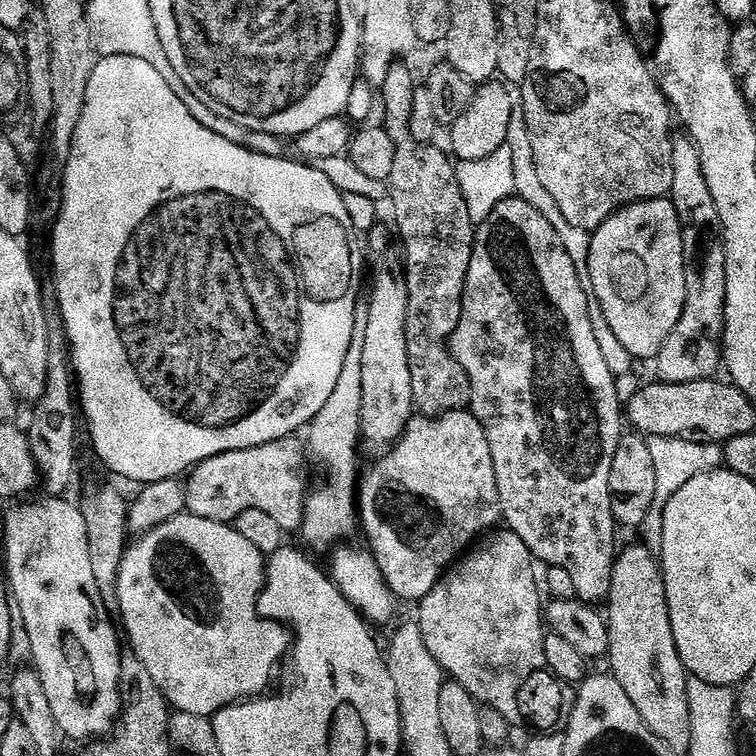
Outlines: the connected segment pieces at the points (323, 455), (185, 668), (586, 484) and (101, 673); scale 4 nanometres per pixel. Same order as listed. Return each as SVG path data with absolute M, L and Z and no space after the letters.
M354 346L346 354L346 362L342 366L342 374L338 374L338 383L334 385L334 394L330 394L330 402L318 410L318 414L312 419L311 424L307 425L308 448L306 444L306 456L309 461L312 460L318 467L324 468L328 475L328 481L324 488L320 488L316 493L309 495L303 502L304 523L302 533L304 540L316 552L327 553L336 545L356 530L358 526L358 504L354 499L354 493L358 488L358 471L356 472L356 443L359 445L362 440L360 430L360 414L362 412L362 350Z
M181 514L170 518L166 522L162 522L162 526L157 528L149 528L147 532L143 533L139 537L140 540L137 542L129 543L128 547L124 550L124 557L122 558L122 564L120 566L120 573L118 574L118 586L116 587L116 602L118 605L118 613L120 612L120 620L124 623L124 630L122 626L123 635L126 637L128 635L128 640L132 643L132 648L130 648L131 655L136 656L141 662L142 666L146 666L146 670L150 670L150 678L154 678L156 685L162 690L162 694L167 698L169 705L177 712L185 712L186 714L198 714L199 716L207 716L209 718L216 715L216 713L221 712L224 708L229 708L231 704L238 704L241 700L251 700L263 693L264 688L272 680L272 671L276 668L276 663L280 659L287 657L290 652L290 632L285 625L281 624L279 620L266 620L260 615L260 611L256 609L258 602L260 601L260 592L264 588L264 570L266 567L266 556L259 552L258 547L254 546L253 543L248 542L246 538L239 533L239 530L235 528L232 524L219 524L218 522L210 522L206 518L198 518L191 514Z
M519 198L503 200L479 225L476 233L476 245L470 258L470 270L466 274L466 286L462 298L462 318L454 330L450 341L452 357L466 370L470 378L472 398L470 411L472 417L480 423L486 434L486 442L490 442L490 458L494 458L494 478L498 482L500 495L500 511L507 531L518 534L522 542L526 542L533 557L541 565L548 568L561 567L570 574L574 582L574 590L579 599L596 606L607 601L608 591L612 585L612 567L618 555L616 548L616 532L618 525L612 513L612 495L610 494L610 466L614 466L614 450L618 450L618 442L622 435L622 398L616 392L616 375L606 366L602 359L602 350L598 350L598 338L594 338L594 326L590 326L589 289L578 282L578 273L574 271L574 261L566 254L566 246L562 246L562 238L554 231L554 226L530 206L530 202Z
M68 498L43 499L37 504L24 504L14 509L4 520L4 560L8 563L6 579L19 623L20 620L24 623L24 632L32 647L31 663L40 675L42 686L46 686L46 698L50 698L57 726L65 737L92 742L107 737L120 719L121 637L117 627L115 630L108 621L110 610L105 606L94 578L90 542L86 538L86 518Z

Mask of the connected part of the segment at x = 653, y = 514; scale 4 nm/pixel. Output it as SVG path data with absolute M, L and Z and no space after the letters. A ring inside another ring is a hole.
M648 436L647 441L650 455L654 457L656 483L654 502L642 525L642 540L647 547L656 550L662 542L662 522L670 498L674 498L674 494L678 494L678 490L682 490L682 486L686 486L686 482L690 482L690 478L694 478L699 472L713 472L715 468L721 467L724 464L724 449L716 442L701 442L699 439L683 436Z

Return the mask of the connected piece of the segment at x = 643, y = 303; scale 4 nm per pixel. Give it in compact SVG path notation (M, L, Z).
M671 199L642 200L638 204L630 204L615 212L601 228L591 233L591 237L588 259L590 278L594 278L591 295L602 306L602 314L606 314L606 322L610 322L610 330L614 330L618 342L622 342L637 361L651 361L659 356L666 338L670 338L674 326L678 326L678 318L682 318L686 302L684 228Z

